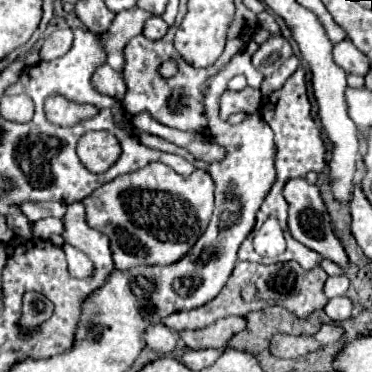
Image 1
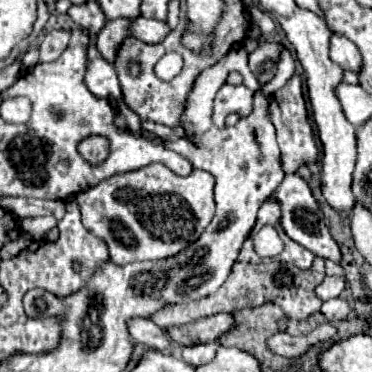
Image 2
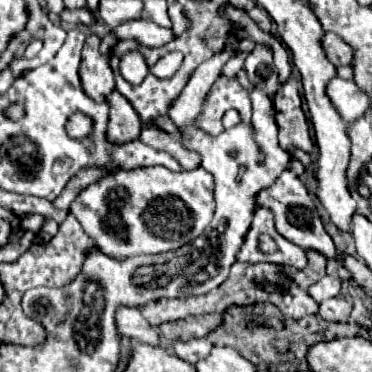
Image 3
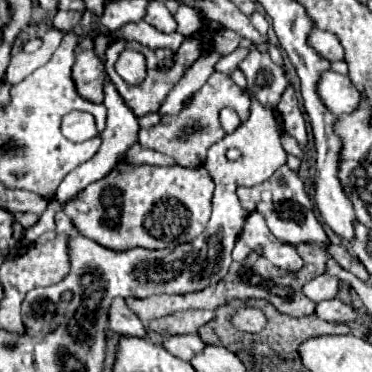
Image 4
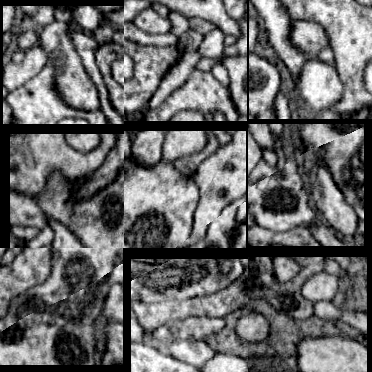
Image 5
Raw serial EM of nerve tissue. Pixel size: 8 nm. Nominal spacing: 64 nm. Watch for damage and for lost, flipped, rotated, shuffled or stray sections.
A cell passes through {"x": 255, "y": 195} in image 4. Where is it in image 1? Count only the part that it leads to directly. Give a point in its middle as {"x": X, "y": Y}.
{"x": 309, "y": 224}

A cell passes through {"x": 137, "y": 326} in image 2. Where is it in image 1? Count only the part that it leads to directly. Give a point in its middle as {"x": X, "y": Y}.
{"x": 158, "y": 338}

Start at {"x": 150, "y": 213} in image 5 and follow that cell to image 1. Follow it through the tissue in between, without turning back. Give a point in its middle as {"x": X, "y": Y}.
{"x": 152, "y": 217}

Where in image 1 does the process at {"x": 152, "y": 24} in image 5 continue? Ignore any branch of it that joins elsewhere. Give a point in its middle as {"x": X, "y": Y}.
{"x": 153, "y": 0}

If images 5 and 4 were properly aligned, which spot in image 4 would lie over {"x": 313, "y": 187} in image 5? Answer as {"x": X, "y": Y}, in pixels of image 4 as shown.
{"x": 315, "y": 194}

